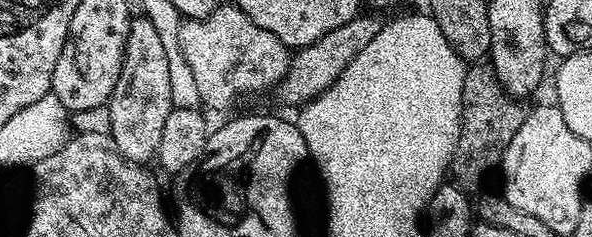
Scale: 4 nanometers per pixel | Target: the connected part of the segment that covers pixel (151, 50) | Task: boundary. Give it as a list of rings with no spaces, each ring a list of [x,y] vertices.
[[[130,17],[121,71],[107,105],[110,110],[109,133],[113,135],[115,148],[119,148],[129,162],[148,163],[148,158],[152,159],[157,153],[163,124],[175,107],[171,100],[171,75],[167,73],[167,52],[155,24],[151,24],[147,17]]]

